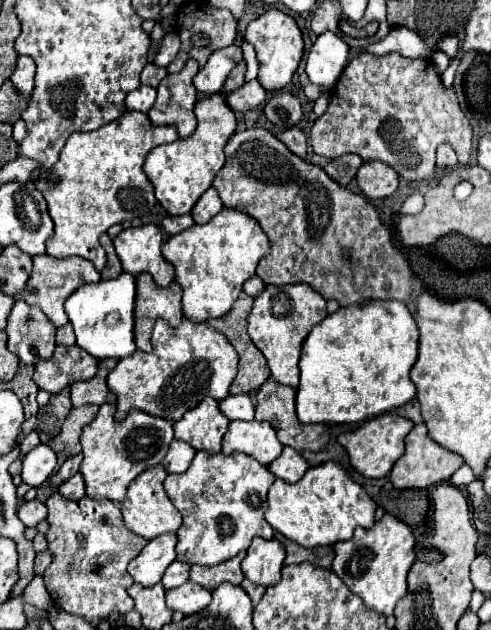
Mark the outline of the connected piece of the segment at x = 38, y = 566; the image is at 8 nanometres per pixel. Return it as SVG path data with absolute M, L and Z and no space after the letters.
M43 551L38 553L34 560L34 572L38 575L43 575L44 570L50 565L52 562L52 555L47 551Z

